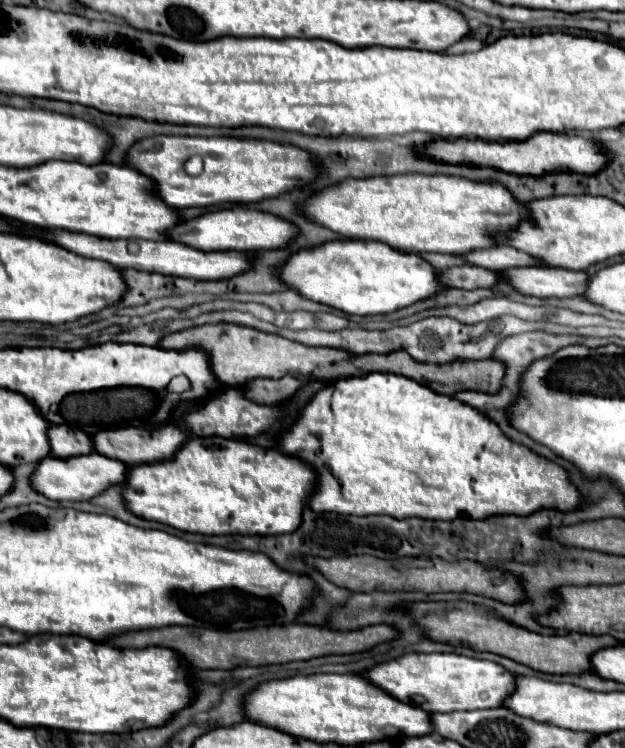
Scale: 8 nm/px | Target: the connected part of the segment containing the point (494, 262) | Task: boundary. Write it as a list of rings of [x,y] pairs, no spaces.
[[[498,246],[498,248],[488,248],[488,250],[476,250],[468,252],[464,256],[470,264],[482,266],[482,268],[526,268],[526,266],[544,266],[542,260],[536,260],[534,256],[528,256],[526,252],[520,252],[516,248],[508,246]]]

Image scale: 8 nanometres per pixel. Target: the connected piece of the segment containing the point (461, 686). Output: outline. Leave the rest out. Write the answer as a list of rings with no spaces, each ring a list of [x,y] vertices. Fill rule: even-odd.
[[[404,654],[370,668],[364,676],[400,702],[420,706],[426,712],[500,708],[516,690],[516,674],[504,666],[460,654]]]

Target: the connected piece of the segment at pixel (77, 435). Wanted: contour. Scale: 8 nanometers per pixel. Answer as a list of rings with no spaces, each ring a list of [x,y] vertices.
[[[50,426],[48,442],[50,442],[50,452],[58,458],[70,458],[92,452],[90,436],[68,426]]]

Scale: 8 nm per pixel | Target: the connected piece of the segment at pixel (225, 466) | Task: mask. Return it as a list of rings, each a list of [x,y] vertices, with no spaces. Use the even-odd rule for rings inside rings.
[[[188,438],[174,460],[136,464],[128,470],[128,482],[124,482],[122,498],[126,508],[144,518],[168,524],[184,532],[198,534],[284,534],[294,532],[300,526],[300,512],[316,484],[314,470],[298,458],[286,456],[274,448],[260,448],[244,440],[232,438]]]

